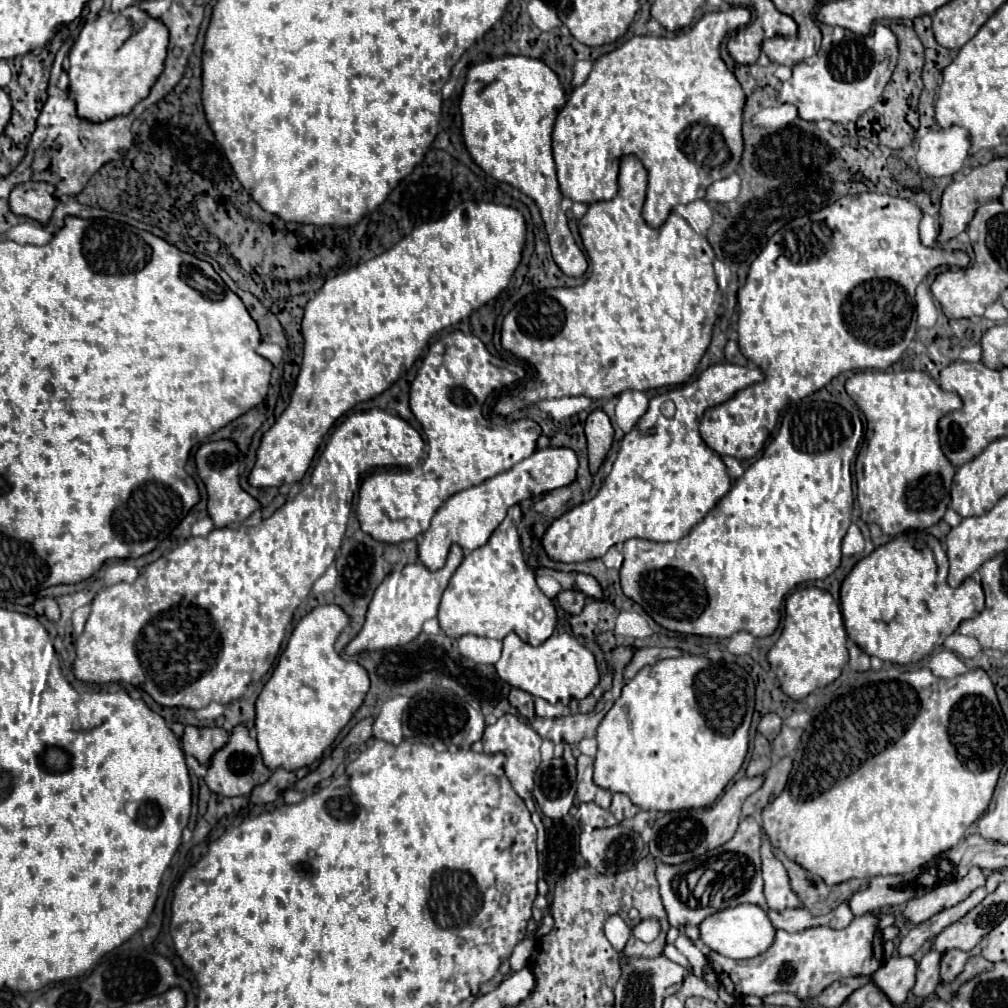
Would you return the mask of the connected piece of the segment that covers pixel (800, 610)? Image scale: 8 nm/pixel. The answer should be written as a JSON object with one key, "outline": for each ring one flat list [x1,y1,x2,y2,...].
{"outline":[[804,587,796,589,786,599,784,629,780,639,772,645,768,661,782,691,792,699,804,699,814,691,814,687,826,687,840,677,844,665,848,663,846,629,840,607,828,591]]}

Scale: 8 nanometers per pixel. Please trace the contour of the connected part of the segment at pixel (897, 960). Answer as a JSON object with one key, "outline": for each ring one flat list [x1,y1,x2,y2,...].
{"outline":[[890,957,884,967,872,975,872,981,894,1005,902,1005,908,997,908,991,914,987,916,967,918,963,912,957]]}

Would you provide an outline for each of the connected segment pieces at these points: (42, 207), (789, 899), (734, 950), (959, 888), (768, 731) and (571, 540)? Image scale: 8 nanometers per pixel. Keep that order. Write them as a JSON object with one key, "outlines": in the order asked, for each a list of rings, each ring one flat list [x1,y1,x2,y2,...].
{"outlines":[[[46,181,20,183,12,189,10,209,16,215,24,215,24,217,36,219,38,223,46,225,58,203,58,199,54,197,54,191,56,187]],[[764,839,762,849,762,875,764,875,764,895,766,903,774,911,784,911,784,909,798,909,802,907,800,897,792,891,788,883,788,875,782,867,782,863,772,855,770,843]],[[742,903,740,907,728,907,724,911,718,911,716,915,710,915,708,919,704,919,704,923,700,923,700,939,712,951,718,951,730,959,758,957,774,943,774,937,776,929,770,923,768,913,762,907,750,903]],[[972,867,972,871,956,881,956,883,948,883,948,885,940,885,934,887,932,891,924,893,922,897,910,899,906,903,906,909,902,911,904,919,910,921,912,925,920,925,924,921,928,921,932,915,958,905,960,901,964,901,974,889,984,887,986,885,986,877,982,873,980,867]],[[766,713,766,715,762,717,762,721,758,723,758,731,760,731,768,741,772,741,772,739,780,733,780,729,782,729,782,719,780,719,776,713]],[[716,363,702,371,696,381,652,397,648,411,622,439,614,467,598,495,576,505,546,529,542,537,546,555,554,561,576,563,598,559,612,545,634,537,666,543,688,535,732,485,722,457,700,437,700,419,706,409,762,379,762,369]]]}

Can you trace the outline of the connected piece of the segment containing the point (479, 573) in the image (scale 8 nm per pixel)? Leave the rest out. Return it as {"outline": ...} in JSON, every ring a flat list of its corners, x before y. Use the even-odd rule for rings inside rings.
{"outline":[[512,506,504,521,488,539,488,543,468,553,452,575,438,609,440,627,448,637,458,639,470,633,480,637,504,639,508,633,514,631,516,635,520,635,520,639,536,647,554,633,558,621,556,609,552,601,538,589,536,575,524,561,517,529,521,518,520,506]]}

